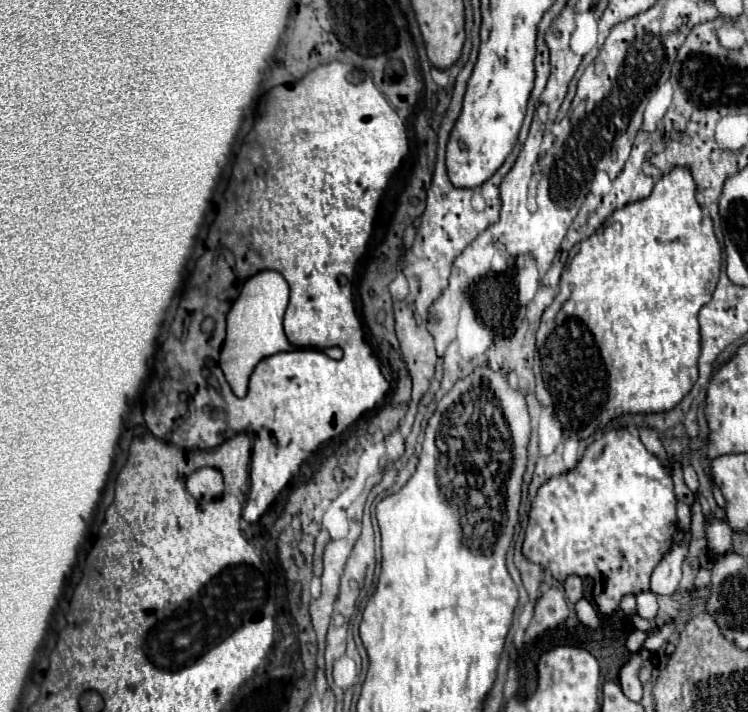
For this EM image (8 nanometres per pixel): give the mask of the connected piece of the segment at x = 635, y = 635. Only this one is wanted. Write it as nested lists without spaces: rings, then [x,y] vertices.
[[[634,630],[634,632],[628,636],[628,640],[626,640],[626,648],[628,648],[630,652],[638,652],[638,650],[642,648],[644,640],[646,640],[646,634],[644,634],[642,630]]]

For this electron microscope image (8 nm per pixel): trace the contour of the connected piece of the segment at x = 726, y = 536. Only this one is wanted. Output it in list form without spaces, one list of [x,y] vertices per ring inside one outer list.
[[[708,518],[706,540],[708,540],[708,556],[718,558],[732,548],[732,530],[724,520]]]

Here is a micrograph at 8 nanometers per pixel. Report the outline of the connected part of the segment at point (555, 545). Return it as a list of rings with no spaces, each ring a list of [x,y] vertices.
[[[628,428],[610,430],[600,442],[588,446],[584,458],[574,470],[548,480],[538,490],[532,504],[522,552],[532,562],[550,570],[550,574],[560,582],[564,582],[572,574],[580,578],[592,578],[594,602],[598,610],[608,616],[618,608],[622,596],[636,596],[644,590],[650,590],[652,570],[670,550],[672,536],[678,528],[674,500],[674,484],[662,462],[654,454],[650,454],[640,438]]]

